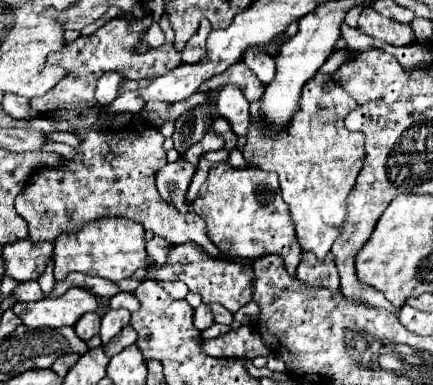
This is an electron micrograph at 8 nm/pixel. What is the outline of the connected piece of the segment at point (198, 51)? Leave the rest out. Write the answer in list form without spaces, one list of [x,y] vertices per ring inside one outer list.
[[[202,20],[198,32],[196,32],[194,38],[186,44],[186,48],[182,50],[182,60],[184,60],[184,62],[194,64],[194,62],[200,62],[200,60],[206,56],[206,38],[208,38],[210,30],[212,30],[212,24],[208,24],[208,20]]]

